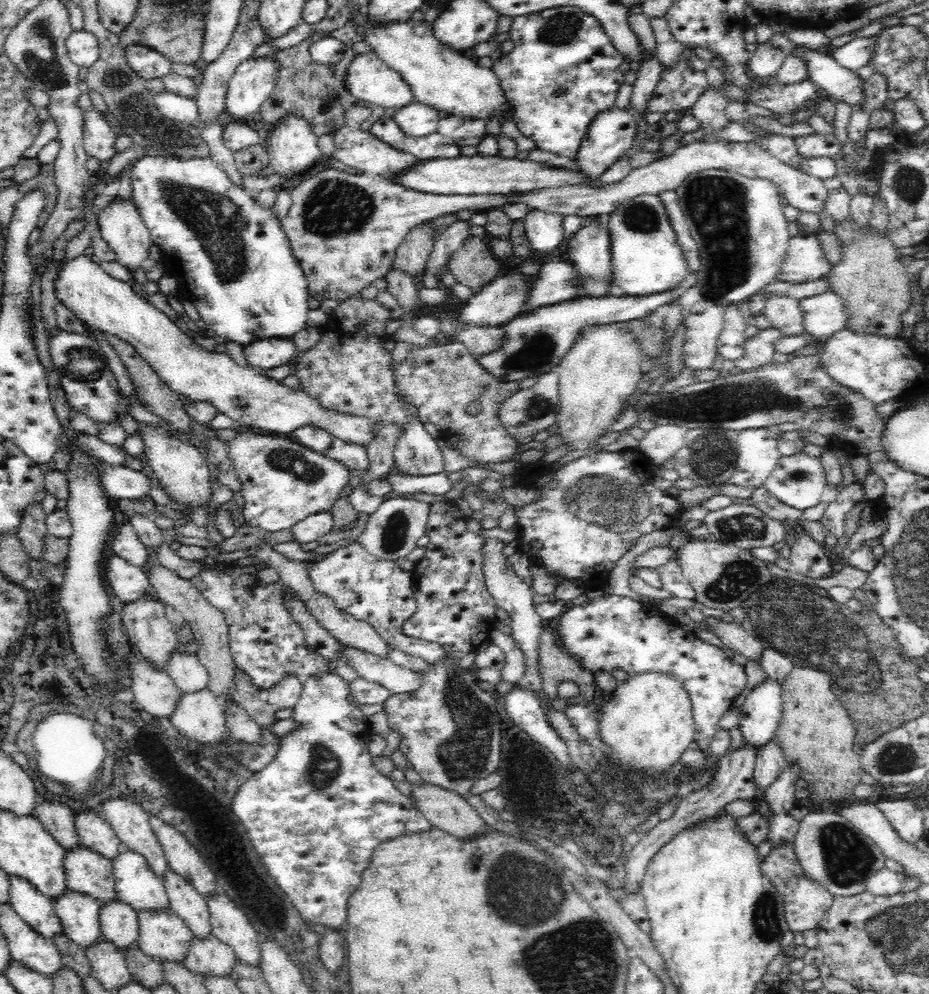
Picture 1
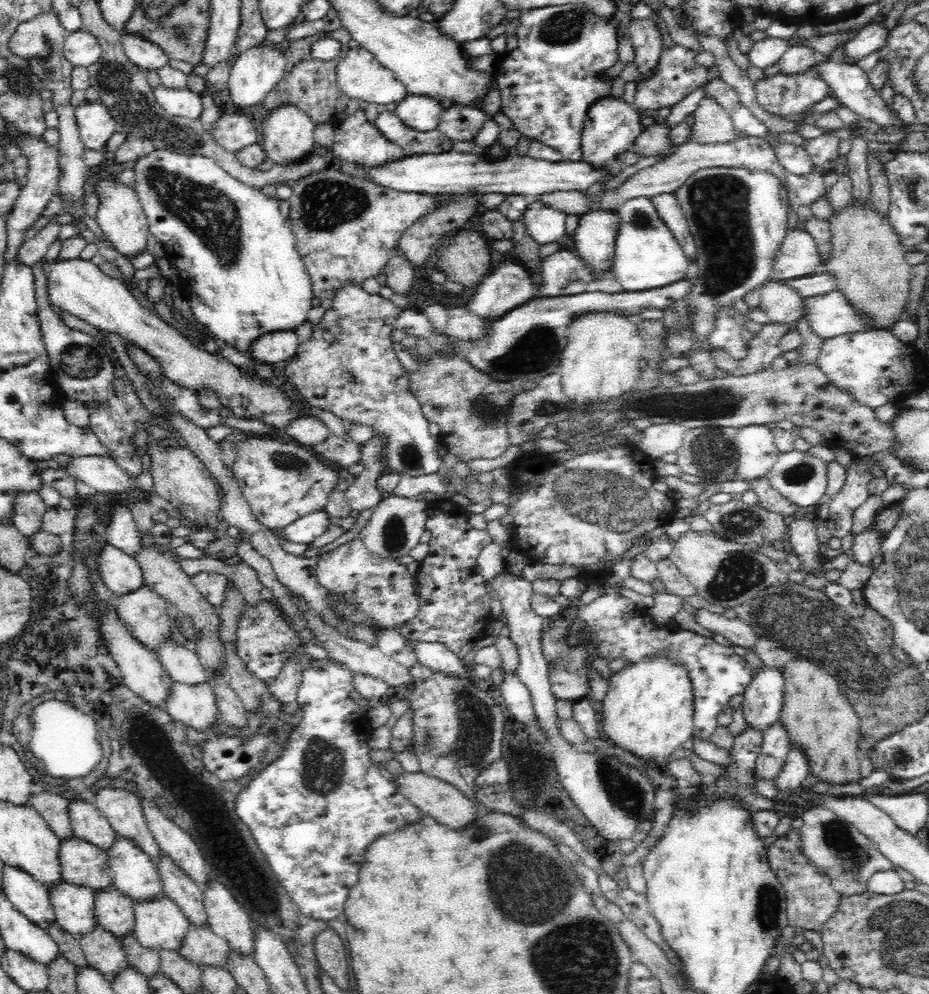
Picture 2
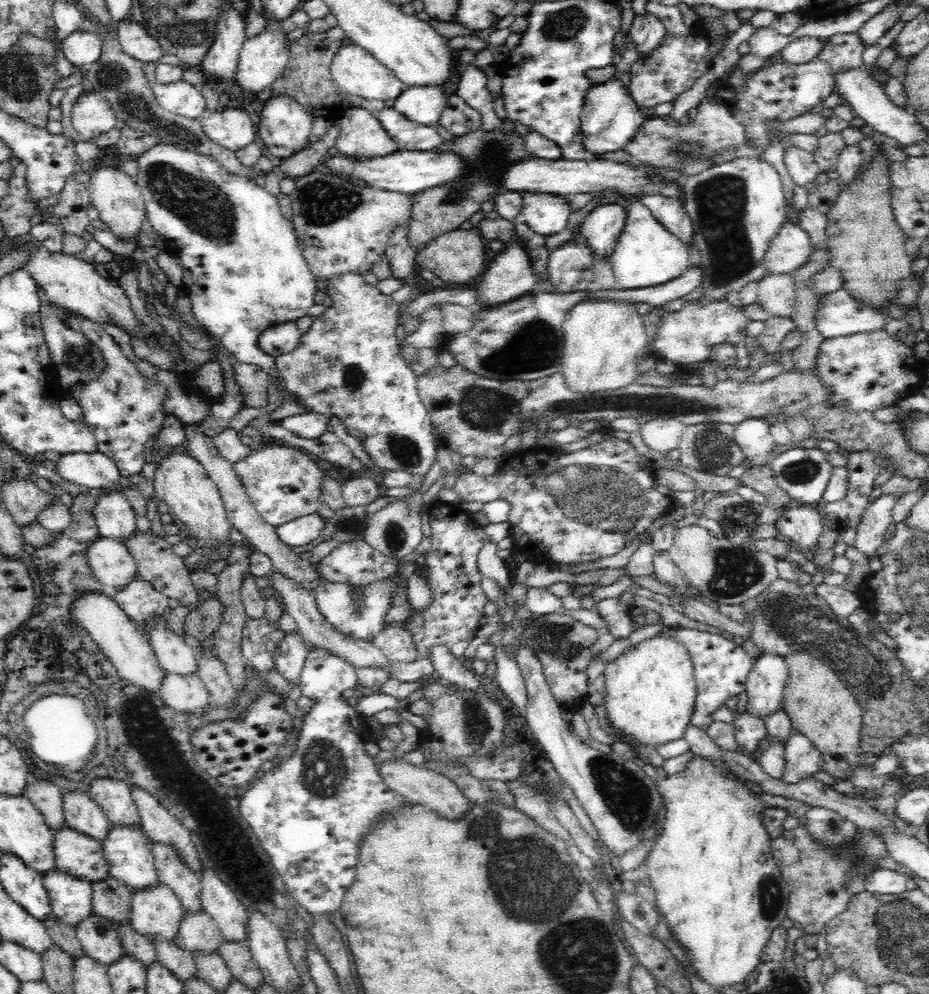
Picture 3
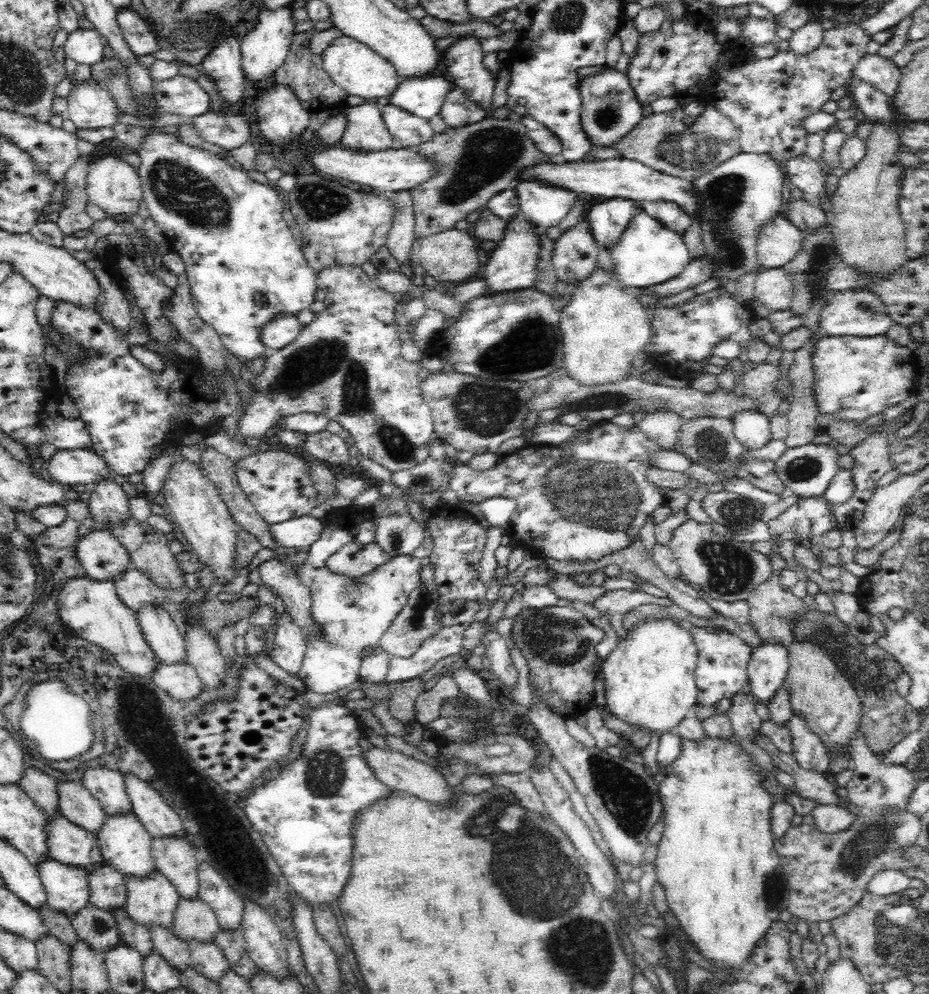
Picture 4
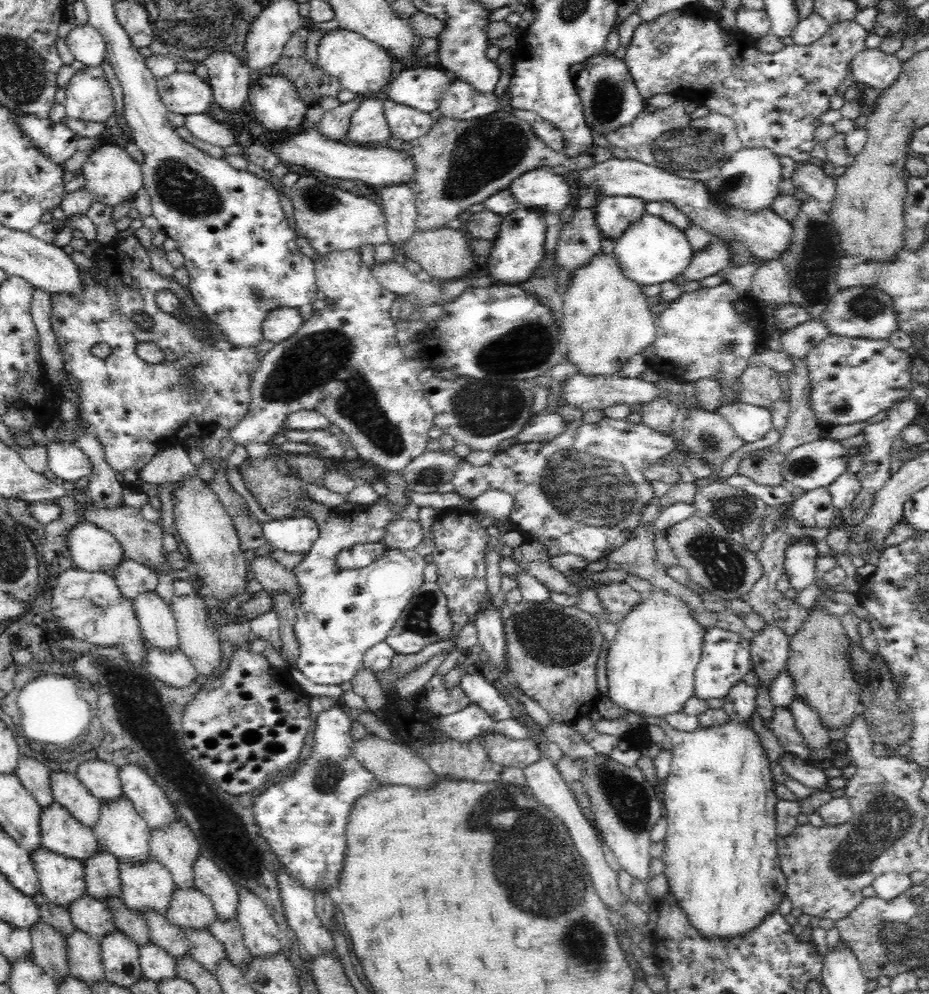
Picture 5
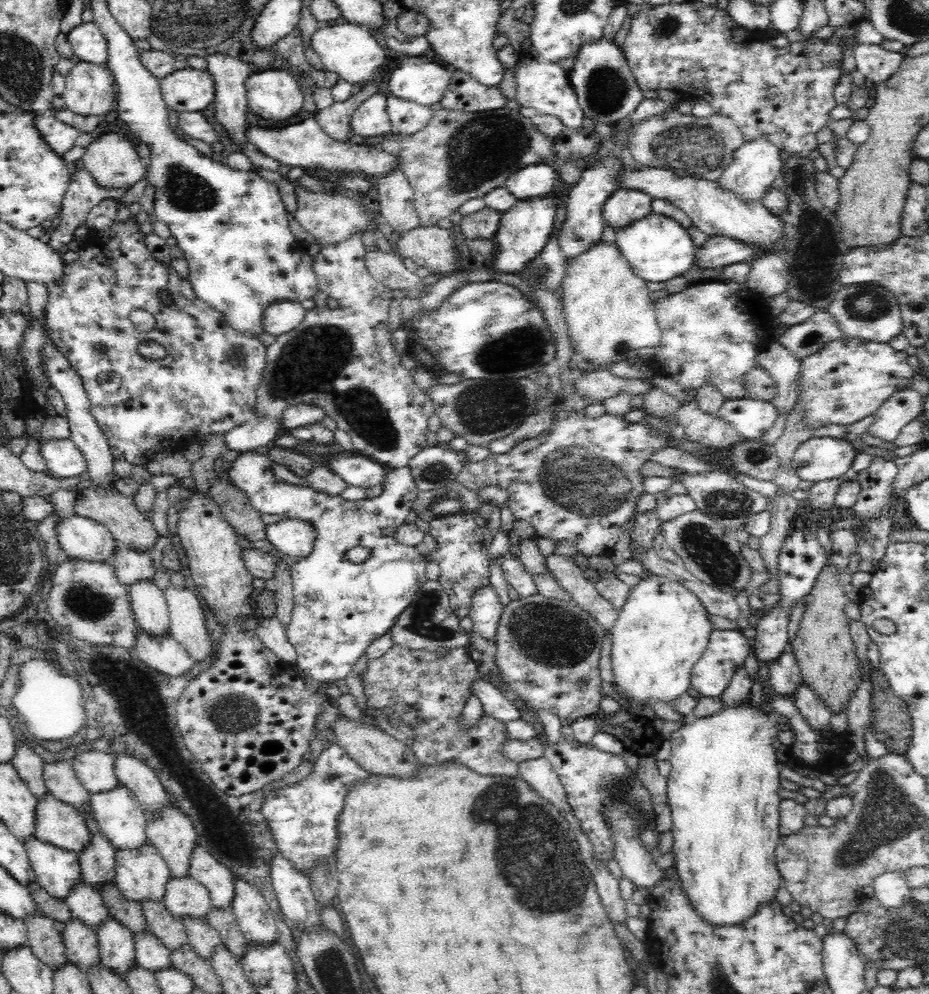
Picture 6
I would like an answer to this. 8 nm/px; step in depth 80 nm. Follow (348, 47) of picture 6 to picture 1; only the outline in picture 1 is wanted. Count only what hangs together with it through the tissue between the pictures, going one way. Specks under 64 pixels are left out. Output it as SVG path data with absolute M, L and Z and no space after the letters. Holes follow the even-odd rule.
M372 51L362 54L355 53L345 68L344 87L351 97L361 99L369 106L380 106L385 109L396 108L398 111L399 108L410 106L412 102L416 102L411 86L408 86L400 73L380 60L380 57Z

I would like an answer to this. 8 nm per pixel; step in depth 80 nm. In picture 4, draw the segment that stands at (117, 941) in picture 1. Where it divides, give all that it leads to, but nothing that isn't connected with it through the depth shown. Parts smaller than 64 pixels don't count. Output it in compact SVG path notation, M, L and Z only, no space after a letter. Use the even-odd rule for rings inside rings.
M108 861L103 866L87 873L89 880L89 902L100 910L114 912L126 908L127 890L125 876L118 873Z

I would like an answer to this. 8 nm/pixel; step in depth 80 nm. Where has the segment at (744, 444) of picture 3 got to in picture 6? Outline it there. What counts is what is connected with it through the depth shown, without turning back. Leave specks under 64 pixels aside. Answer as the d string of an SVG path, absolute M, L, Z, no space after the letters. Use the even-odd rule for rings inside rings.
M746 397L726 399L720 408L720 417L746 440L760 439L778 418L778 409L772 401Z

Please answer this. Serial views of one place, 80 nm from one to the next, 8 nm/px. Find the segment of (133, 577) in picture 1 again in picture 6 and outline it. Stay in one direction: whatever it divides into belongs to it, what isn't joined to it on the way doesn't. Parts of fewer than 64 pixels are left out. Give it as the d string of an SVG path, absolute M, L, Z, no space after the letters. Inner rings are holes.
M78 513L62 519L55 531L62 550L74 560L108 563L118 544L104 524Z

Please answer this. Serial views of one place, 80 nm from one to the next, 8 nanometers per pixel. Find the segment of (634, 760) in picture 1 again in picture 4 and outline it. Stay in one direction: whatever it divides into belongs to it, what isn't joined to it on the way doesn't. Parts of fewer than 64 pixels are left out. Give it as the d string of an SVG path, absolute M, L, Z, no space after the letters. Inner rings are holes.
M662 618L662 619L645 619L640 620L634 628L627 632L627 637L624 640L620 640L616 647L611 651L609 656L605 658L603 662L603 681L606 687L606 706L610 706L612 715L628 724L638 724L640 728L646 728L646 732L652 732L652 734L658 734L658 732L674 733L672 730L678 728L679 724L684 721L684 718L691 715L694 708L694 704L697 703L698 687L695 683L695 670L697 667L697 650L696 643L692 642L692 633L690 633L691 624L688 624L686 620L678 620L678 618Z

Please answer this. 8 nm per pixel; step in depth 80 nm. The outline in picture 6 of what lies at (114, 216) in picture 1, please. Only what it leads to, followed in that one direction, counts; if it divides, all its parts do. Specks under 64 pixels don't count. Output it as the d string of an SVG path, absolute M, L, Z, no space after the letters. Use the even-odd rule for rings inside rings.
M118 132L100 135L89 144L83 154L83 163L102 187L128 190L146 172L132 140Z

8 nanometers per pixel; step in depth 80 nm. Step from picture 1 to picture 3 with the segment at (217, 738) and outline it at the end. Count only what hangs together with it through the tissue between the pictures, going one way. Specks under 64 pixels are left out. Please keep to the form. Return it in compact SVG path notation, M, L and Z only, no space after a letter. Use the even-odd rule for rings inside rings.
M165 671L159 698L180 712L202 712L208 706L208 689L201 678L192 673L178 675Z

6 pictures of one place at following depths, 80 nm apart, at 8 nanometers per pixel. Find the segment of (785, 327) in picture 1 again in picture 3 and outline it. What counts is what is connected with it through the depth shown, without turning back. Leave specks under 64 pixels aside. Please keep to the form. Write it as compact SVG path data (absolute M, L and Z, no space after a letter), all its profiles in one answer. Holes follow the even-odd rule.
M769 273L756 284L757 303L770 316L790 317L795 307L795 288L791 275Z

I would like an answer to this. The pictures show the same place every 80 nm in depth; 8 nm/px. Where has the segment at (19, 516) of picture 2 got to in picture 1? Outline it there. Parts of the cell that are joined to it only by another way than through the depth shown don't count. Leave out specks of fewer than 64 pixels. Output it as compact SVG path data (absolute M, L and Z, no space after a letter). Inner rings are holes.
M30 504L22 512L16 535L32 559L44 559L43 546L47 535L46 517L41 504Z

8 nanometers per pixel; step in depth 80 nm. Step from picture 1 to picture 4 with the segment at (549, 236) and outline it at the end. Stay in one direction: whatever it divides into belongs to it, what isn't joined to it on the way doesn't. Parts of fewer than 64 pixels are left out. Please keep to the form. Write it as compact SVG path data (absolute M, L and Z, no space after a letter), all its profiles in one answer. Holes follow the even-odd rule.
M542 182L514 183L514 189L520 210L538 232L558 226L576 202L577 196L575 192Z

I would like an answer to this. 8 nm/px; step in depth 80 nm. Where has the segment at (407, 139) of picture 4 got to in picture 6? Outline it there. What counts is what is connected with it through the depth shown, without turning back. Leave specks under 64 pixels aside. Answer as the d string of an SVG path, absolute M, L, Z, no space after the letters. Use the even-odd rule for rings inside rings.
M387 96L386 110L390 119L392 134L414 134L421 131L432 118L430 107Z

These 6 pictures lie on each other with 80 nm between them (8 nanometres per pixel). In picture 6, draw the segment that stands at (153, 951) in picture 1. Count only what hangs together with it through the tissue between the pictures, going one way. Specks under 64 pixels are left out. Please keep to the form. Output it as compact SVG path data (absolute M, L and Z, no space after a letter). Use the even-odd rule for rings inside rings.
M148 842L139 850L115 852L115 884L126 898L141 902L146 899L162 901L167 890L167 882L172 877L169 866L164 862L162 855L156 851L156 847Z

